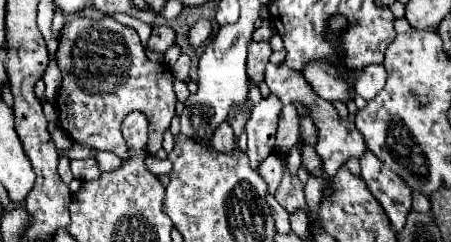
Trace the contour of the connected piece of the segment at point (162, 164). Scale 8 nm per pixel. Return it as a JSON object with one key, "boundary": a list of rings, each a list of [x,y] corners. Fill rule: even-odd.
{"boundary":[[[151,155],[146,158],[145,164],[147,169],[157,176],[169,174],[172,170],[172,163],[167,158],[158,159]]]}

